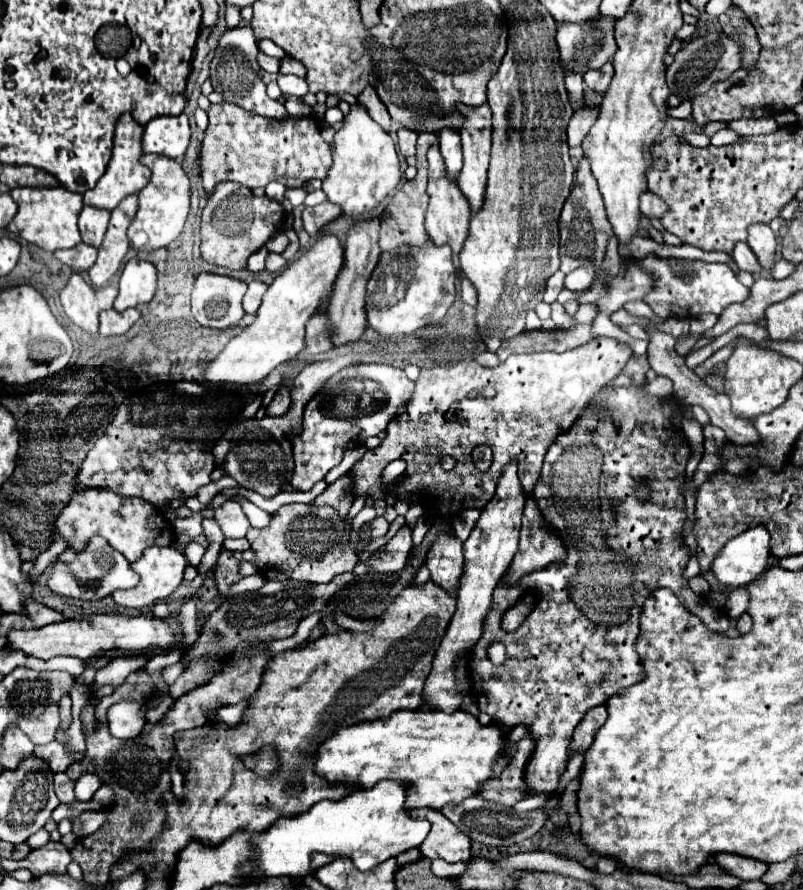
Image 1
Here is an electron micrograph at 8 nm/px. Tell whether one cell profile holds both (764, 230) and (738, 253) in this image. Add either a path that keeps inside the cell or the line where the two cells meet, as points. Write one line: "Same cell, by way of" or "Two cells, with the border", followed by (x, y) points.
Two cells, with the border (746, 242), (763, 267), (764, 273)

